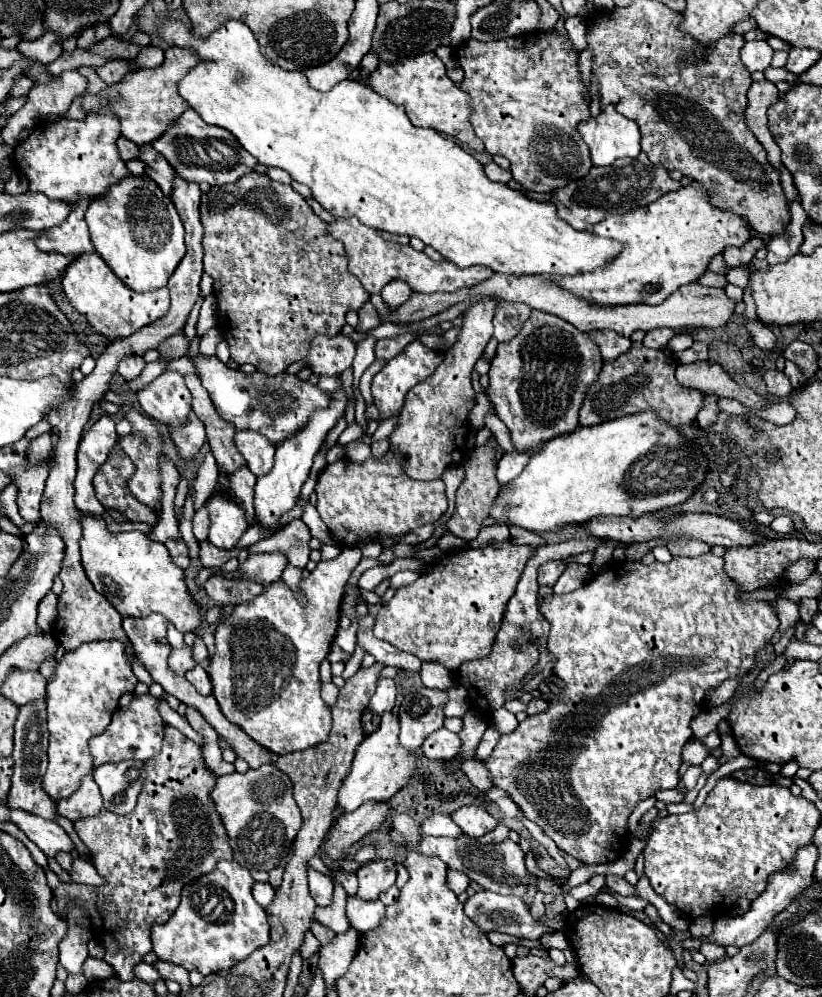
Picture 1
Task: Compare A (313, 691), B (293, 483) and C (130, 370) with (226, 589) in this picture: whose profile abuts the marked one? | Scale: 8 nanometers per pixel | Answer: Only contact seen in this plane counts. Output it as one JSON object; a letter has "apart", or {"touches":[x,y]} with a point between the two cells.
{"A":{"touches":[251,598]},"B":"apart","C":"apart"}

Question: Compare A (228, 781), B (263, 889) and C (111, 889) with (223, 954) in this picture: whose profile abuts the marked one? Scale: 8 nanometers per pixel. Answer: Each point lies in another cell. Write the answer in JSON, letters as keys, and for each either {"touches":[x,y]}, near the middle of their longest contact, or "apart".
{"A":{"touches":[241,865]},"B":{"touches":[255,899]},"C":{"touches":[180,898]}}

